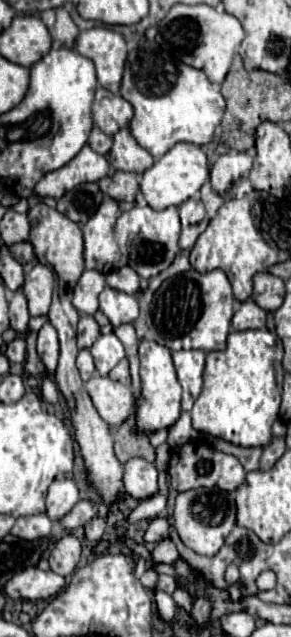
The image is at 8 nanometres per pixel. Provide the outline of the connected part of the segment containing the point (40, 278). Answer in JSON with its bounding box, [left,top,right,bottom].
[24,265,54,317]

